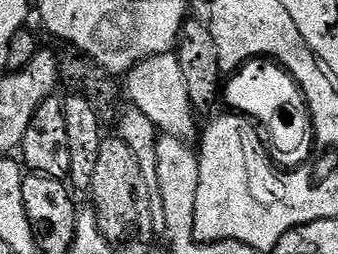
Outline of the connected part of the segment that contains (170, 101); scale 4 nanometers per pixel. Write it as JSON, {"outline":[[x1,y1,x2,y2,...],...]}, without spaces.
{"outline":[[172,53,148,56,139,60,126,74,126,96,132,99,131,107,135,111,146,114,150,122,154,122,161,133,177,136,180,140,189,141,197,135,197,113,192,106,192,99,186,90,186,78,182,78,182,66,178,66,178,58]]}

